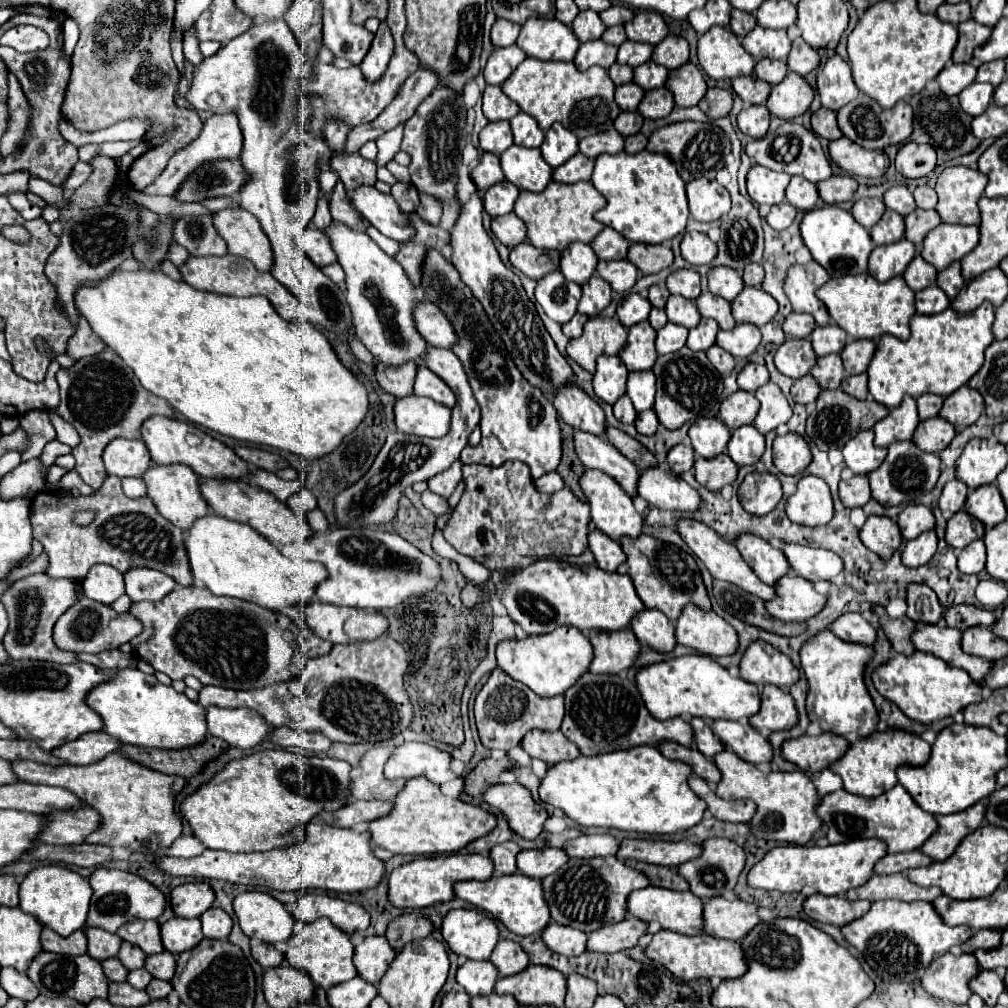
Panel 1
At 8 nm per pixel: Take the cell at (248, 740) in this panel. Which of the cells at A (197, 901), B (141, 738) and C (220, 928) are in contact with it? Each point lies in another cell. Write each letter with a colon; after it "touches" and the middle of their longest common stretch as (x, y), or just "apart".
A: apart
B: touches (205, 722)
C: apart

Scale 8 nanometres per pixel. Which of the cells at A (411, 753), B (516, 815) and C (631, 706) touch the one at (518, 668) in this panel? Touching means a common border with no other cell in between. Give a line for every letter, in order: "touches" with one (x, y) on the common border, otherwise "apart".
A: apart
B: apart
C: touches (574, 682)

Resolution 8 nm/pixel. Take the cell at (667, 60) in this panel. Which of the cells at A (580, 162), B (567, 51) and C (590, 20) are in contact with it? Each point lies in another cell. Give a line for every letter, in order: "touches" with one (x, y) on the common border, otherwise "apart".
A: apart
B: apart
C: apart

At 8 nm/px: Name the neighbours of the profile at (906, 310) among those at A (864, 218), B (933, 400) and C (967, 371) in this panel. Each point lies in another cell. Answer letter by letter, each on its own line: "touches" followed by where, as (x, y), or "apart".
A: apart
B: apart
C: touches (898, 337)

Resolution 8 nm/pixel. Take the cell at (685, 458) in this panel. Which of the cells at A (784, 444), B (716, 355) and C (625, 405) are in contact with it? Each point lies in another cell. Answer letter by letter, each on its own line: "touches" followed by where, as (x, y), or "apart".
A: apart
B: apart
C: apart

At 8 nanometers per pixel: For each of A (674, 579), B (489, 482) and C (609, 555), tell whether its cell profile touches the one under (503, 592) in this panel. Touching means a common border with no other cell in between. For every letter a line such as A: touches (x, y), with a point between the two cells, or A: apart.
A: touches (633, 586)
B: touches (528, 565)
C: touches (603, 568)

